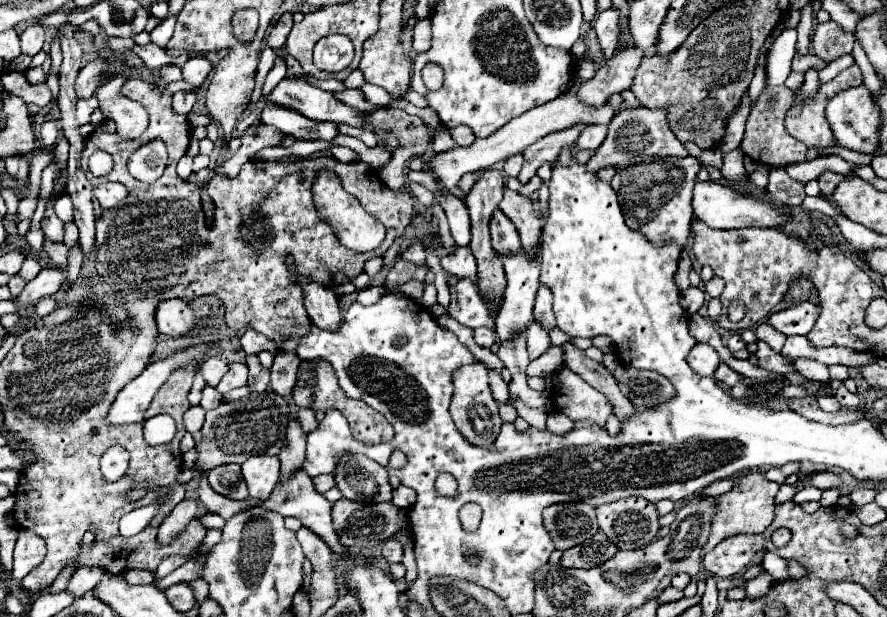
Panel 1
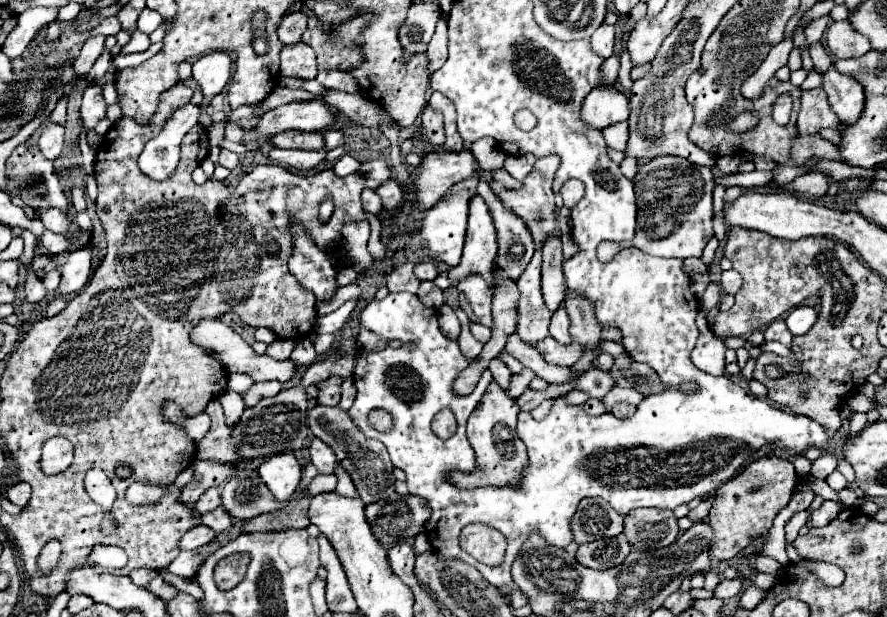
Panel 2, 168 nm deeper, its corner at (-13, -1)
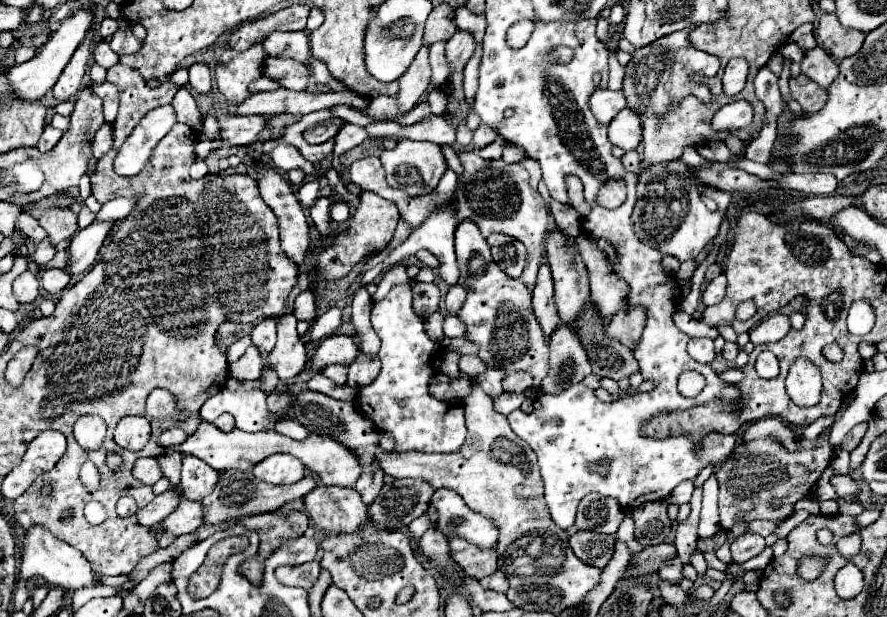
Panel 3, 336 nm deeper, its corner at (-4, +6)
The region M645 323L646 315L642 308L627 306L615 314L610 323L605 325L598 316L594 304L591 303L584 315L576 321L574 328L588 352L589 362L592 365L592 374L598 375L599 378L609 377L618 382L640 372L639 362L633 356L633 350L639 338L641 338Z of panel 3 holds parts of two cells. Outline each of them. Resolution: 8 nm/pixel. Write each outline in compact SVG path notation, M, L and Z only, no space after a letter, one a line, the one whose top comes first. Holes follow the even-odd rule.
M590 304L584 315L576 321L574 328L588 352L592 374L618 382L641 371L633 350L604 335L606 326L598 316L594 304Z
M627 306L615 314L606 324L604 335L616 339L629 349L634 350L645 328L646 315L639 307Z

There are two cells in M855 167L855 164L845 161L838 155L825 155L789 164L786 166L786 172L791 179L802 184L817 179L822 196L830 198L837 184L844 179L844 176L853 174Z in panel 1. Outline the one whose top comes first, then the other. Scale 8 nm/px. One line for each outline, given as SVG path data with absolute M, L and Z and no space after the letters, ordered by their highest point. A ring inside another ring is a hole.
M825 155L796 164L789 164L786 166L786 172L794 181L806 184L812 179L818 179L825 171L849 176L854 173L855 167L855 164L845 161L838 155Z
M825 171L817 179L822 196L830 198L833 194L833 190L837 188L837 184L844 179L844 176L838 175L838 173L832 173L831 171Z

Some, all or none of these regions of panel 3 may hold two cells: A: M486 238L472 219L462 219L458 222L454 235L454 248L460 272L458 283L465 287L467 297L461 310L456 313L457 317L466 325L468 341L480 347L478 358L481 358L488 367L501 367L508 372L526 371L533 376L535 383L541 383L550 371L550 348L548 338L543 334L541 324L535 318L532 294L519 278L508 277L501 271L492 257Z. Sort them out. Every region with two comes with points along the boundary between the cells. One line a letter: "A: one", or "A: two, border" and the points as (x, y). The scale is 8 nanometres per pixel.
A: one

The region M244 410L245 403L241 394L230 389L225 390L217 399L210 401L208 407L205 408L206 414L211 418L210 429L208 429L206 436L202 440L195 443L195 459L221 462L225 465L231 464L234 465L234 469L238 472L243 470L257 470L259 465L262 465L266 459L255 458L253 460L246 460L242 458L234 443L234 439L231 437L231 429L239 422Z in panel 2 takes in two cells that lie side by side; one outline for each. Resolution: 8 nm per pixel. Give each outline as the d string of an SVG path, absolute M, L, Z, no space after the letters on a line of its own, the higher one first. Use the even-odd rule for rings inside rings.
M230 389L225 390L217 399L223 406L226 426L231 429L234 428L243 416L245 410L244 399L241 394Z
M218 399L210 401L205 408L206 414L211 418L210 429L202 440L195 443L195 459L210 460L212 462L221 462L222 464L234 465L234 469L257 470L266 459L255 458L246 460L242 458L239 450L231 437L231 428L225 424L223 406Z

